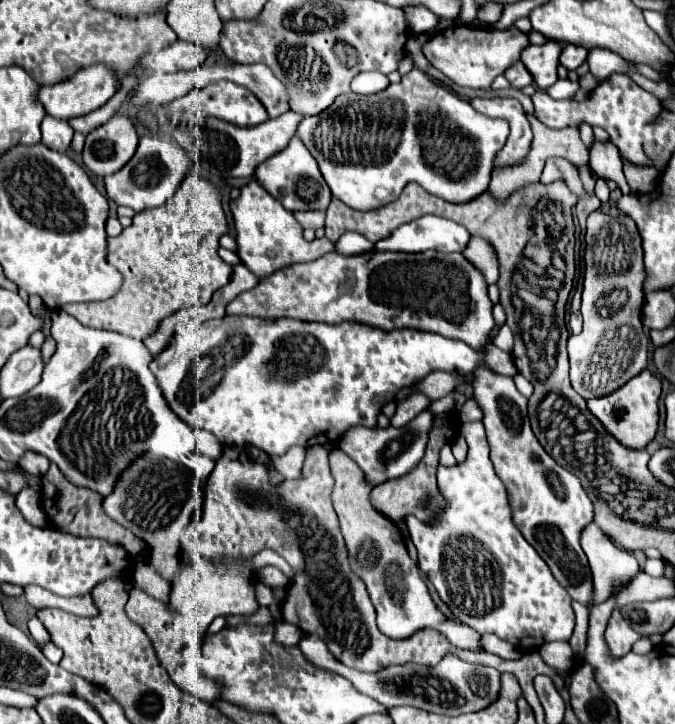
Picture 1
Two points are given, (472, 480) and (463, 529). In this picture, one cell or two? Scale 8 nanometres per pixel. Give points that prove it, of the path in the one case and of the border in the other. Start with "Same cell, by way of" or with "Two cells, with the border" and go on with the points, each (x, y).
Same cell, by way of (462, 498)

